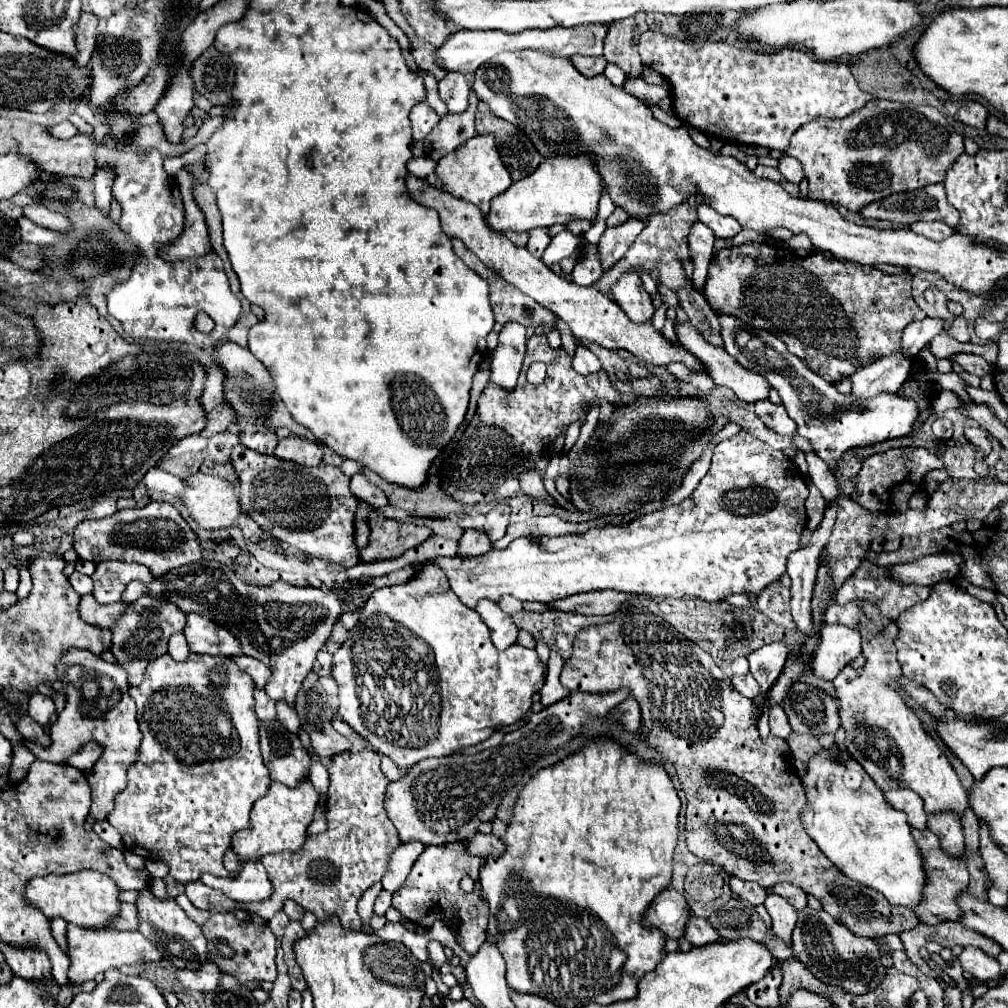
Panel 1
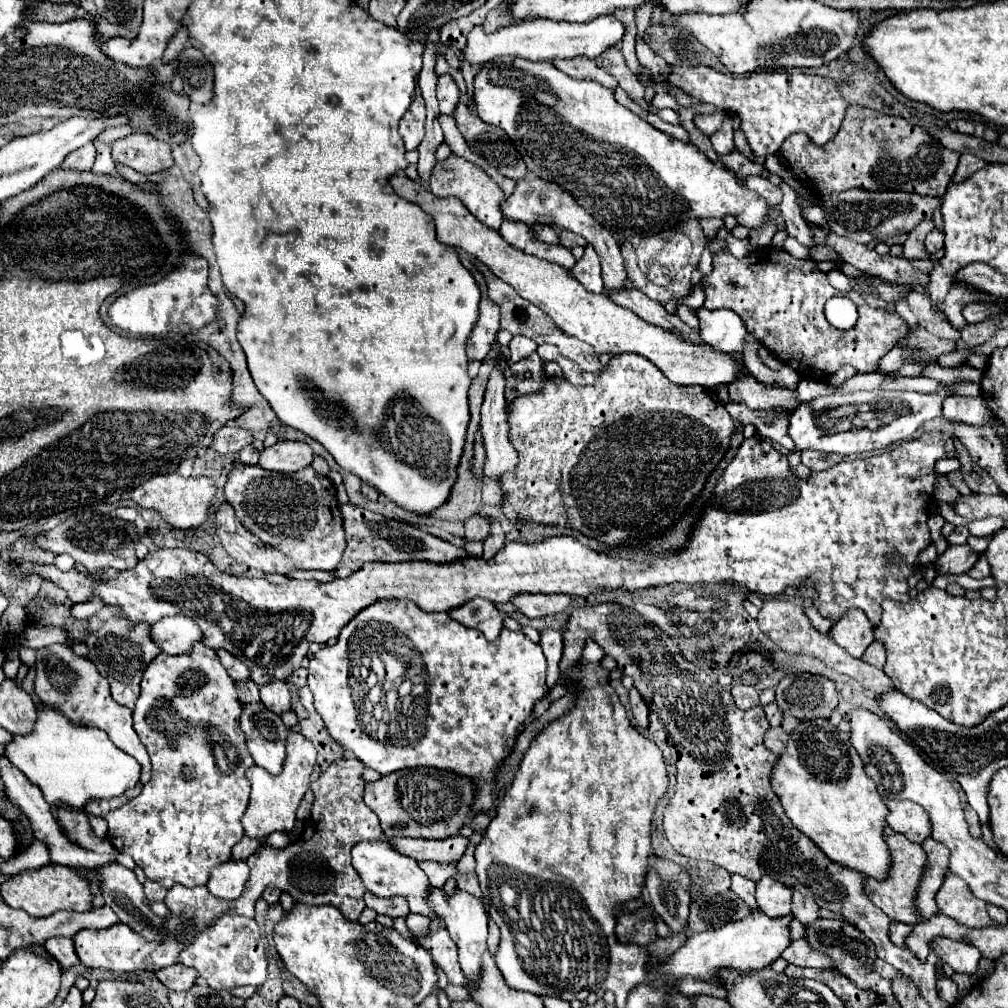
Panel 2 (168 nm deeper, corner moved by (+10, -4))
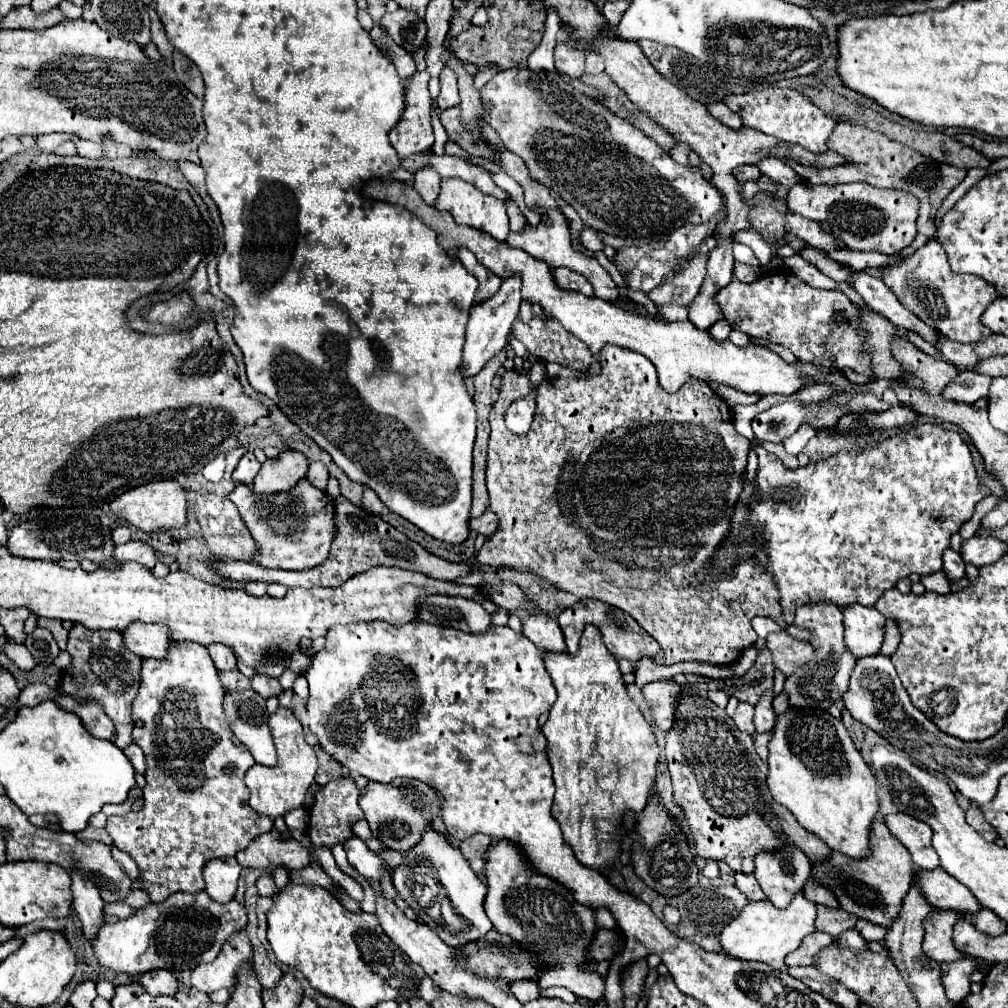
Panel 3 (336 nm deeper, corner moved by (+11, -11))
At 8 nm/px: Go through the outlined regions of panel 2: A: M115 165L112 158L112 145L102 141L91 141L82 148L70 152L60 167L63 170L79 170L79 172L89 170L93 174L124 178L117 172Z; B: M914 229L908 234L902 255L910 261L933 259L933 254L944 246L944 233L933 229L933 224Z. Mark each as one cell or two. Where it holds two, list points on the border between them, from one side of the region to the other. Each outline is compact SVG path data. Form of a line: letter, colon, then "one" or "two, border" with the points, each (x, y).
A: two, border (93, 141), (95, 154), (90, 170)
B: two, border (934, 229), (924, 237), (923, 241), (924, 247), (932, 255)

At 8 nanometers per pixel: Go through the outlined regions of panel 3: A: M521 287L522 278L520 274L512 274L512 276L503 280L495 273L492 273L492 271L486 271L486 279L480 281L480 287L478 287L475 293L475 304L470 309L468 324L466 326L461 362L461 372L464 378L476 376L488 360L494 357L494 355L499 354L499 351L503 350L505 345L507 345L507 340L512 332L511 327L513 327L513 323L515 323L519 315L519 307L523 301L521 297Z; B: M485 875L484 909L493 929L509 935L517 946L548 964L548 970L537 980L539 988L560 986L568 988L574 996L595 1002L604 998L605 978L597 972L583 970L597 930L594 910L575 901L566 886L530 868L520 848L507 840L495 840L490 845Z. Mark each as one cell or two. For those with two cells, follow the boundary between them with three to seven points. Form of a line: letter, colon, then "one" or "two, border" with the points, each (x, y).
A: two, border (503, 280), (490, 296), (475, 304)
B: one

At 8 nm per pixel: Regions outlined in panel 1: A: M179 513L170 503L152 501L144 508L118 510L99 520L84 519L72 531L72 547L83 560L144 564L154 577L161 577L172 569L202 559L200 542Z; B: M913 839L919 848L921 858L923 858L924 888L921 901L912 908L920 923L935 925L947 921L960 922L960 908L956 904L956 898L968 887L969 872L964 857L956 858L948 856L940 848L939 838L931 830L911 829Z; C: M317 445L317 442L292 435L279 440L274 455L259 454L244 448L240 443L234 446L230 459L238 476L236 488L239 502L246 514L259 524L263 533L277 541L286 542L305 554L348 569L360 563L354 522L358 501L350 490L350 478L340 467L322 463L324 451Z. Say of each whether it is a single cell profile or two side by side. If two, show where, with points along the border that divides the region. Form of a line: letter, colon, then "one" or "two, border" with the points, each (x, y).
A: one
B: one
C: two, border (274, 455), (280, 459), (294, 461), (302, 465), (312, 466), (319, 462), (321, 463)

